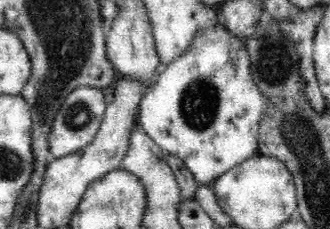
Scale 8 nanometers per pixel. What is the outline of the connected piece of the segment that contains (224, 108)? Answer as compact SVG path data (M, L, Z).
M221 19L198 34L184 55L167 64L157 83L149 87L142 98L137 115L138 128L145 130L168 155L181 159L194 173L199 185L211 184L229 169L257 154L259 124L270 103L252 80L250 68L247 39L241 40L229 33Z

